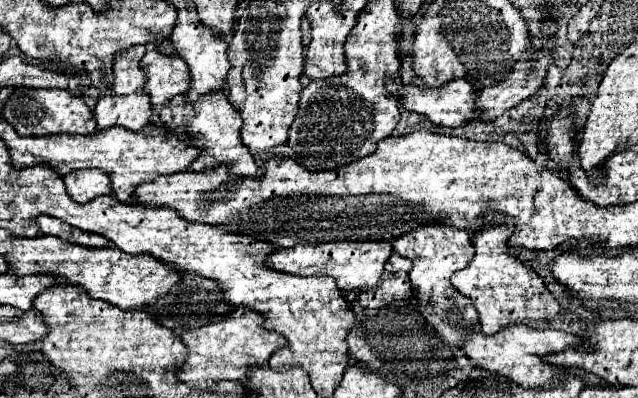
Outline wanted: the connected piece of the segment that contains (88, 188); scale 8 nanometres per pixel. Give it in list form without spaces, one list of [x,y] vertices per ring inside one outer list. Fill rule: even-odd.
[[[100,170],[70,172],[62,180],[64,180],[64,186],[74,202],[90,202],[96,196],[112,194],[110,178]]]

